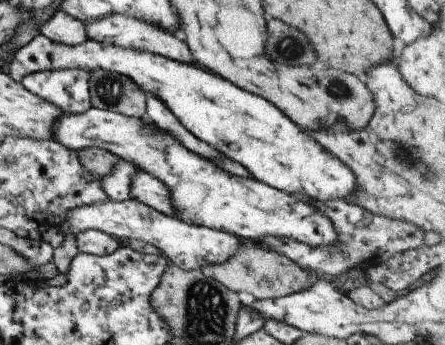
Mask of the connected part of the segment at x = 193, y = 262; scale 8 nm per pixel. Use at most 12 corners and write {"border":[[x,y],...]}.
{"border":[[132,195],[79,207],[61,232],[156,246],[185,270],[223,263],[239,237],[188,225]]}

